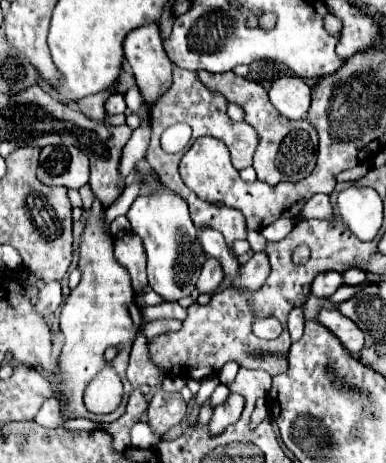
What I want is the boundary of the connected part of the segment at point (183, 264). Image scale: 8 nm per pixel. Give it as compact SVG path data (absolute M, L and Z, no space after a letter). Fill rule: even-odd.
M158 185L154 191L140 195L130 211L126 213L132 231L138 233L144 241L148 255L148 283L150 287L164 297L164 301L178 301L180 297L192 295L196 289L196 281L200 277L200 269L204 265L206 253L198 241L198 229L194 227L188 203L172 189Z

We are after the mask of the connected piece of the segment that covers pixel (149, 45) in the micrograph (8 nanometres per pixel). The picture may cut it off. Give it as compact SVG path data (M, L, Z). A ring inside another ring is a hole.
M158 23L142 25L124 39L124 55L148 105L172 85L172 61L164 53Z

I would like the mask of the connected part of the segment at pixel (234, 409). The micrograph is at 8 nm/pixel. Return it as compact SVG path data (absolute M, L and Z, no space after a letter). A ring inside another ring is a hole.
M230 393L228 401L214 409L214 415L208 425L210 435L220 435L224 431L224 427L236 423L242 415L242 409L244 409L244 397L238 393Z

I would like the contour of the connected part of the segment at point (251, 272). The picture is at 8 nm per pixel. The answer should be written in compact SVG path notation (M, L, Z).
M264 251L254 253L252 259L240 269L240 277L236 279L236 287L242 289L258 289L262 287L262 283L268 279L270 273L270 265L268 265L268 257L264 257Z

